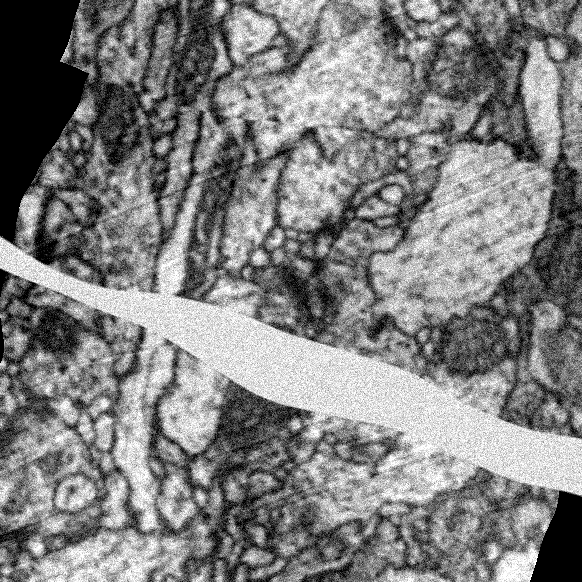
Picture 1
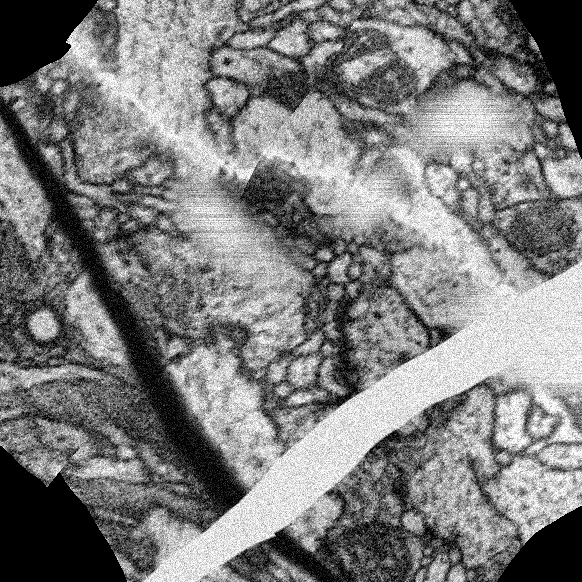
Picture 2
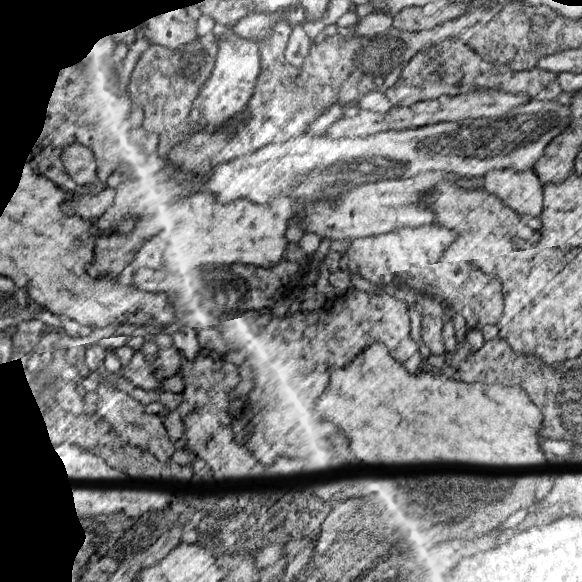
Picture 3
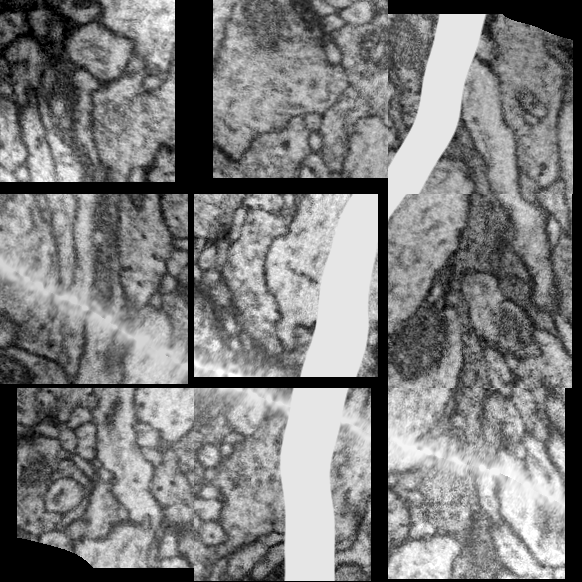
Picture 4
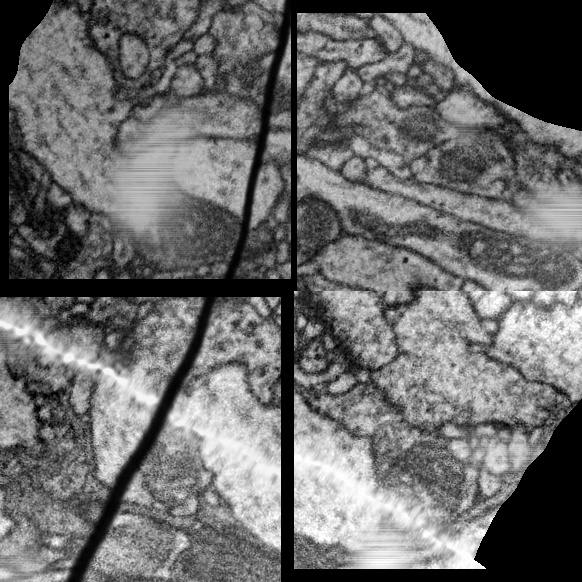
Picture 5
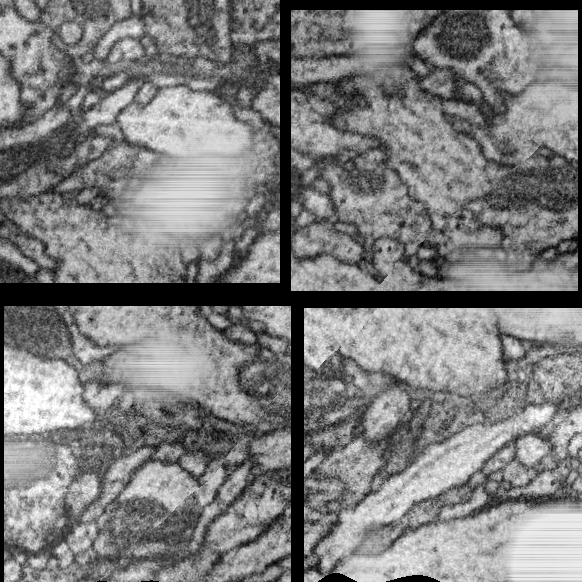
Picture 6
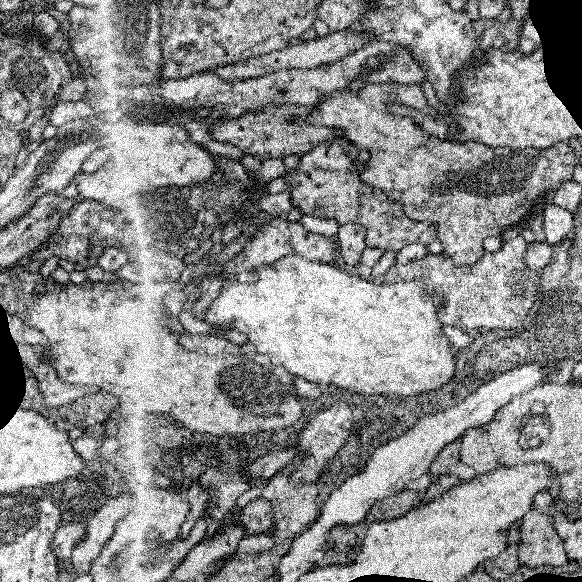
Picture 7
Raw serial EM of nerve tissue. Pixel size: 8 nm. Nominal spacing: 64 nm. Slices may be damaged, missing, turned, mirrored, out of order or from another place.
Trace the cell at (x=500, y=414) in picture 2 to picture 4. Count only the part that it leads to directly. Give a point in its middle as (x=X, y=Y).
(x=92, y=46)

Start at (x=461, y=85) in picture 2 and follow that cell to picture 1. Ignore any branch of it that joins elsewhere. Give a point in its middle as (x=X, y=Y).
(x=86, y=209)

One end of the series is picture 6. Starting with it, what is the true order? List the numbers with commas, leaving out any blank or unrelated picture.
6, 7, 4, 1, 3, 5, 2

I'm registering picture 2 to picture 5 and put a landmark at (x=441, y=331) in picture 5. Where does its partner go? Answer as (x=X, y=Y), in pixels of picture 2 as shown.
(x=458, y=431)

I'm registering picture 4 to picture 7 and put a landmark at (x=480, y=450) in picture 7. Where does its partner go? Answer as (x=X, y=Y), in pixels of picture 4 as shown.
(x=538, y=165)

